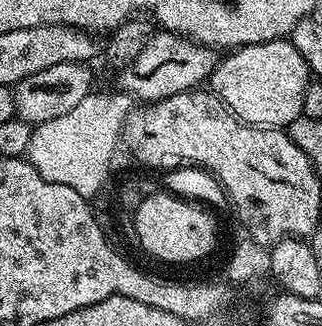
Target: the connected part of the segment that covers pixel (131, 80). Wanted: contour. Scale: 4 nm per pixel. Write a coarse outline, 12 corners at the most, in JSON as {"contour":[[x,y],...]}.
{"contour":[[171,31],[150,34],[120,68],[137,101],[200,88],[219,59]]}

